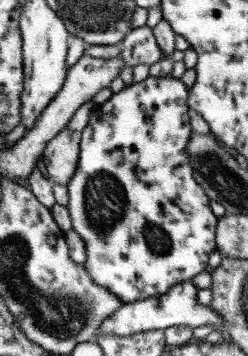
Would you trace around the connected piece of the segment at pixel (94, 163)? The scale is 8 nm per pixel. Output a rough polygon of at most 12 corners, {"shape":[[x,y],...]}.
{"shape":[[189,87],[99,105],[68,185],[93,279],[124,303],[209,267]]}

